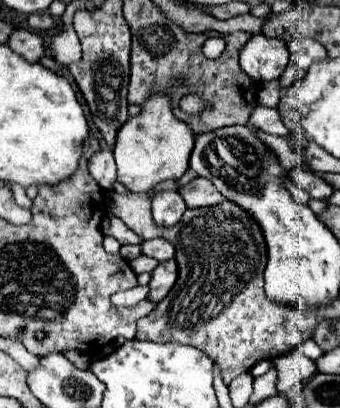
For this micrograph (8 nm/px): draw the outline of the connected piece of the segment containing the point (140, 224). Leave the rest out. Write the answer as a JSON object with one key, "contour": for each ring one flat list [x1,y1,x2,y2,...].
{"contour":[[107,192,107,202,109,202,111,214,121,218,143,240,149,240,151,236,159,236,159,238,169,240,175,246,179,278,177,278,175,286,171,288,171,292,155,306,155,310,147,318,139,320,137,336,135,336,137,340,181,342,181,344,195,346,195,348,203,350,219,366,223,382,229,384,241,372,249,372,257,360,277,358,281,354,287,354,293,348,297,348,301,342,311,338,311,332,317,324,315,316,307,316,303,310,299,310,295,306,277,304,265,296,263,270,265,270,265,262,267,262,267,248,265,248,265,242,263,242,257,222,251,222,251,218,245,210,241,210,233,202,223,200,219,206,213,206,213,208,187,210,183,216,185,224,175,224,175,226,163,230,161,226,155,226,151,222,147,194]]}

